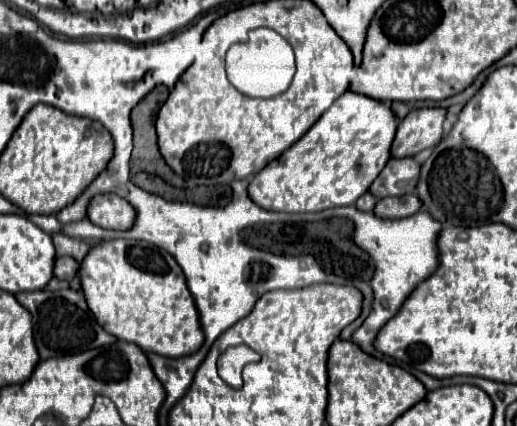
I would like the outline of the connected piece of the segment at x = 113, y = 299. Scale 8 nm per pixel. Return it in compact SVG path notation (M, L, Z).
M112 240L102 246L94 246L80 264L82 288L86 302L94 312L98 324L114 334L118 340L134 342L144 352L156 352L166 358L180 358L194 354L204 344L204 332L200 326L200 314L196 310L194 298L186 286L186 278L178 262L162 248L140 242L140 240Z

